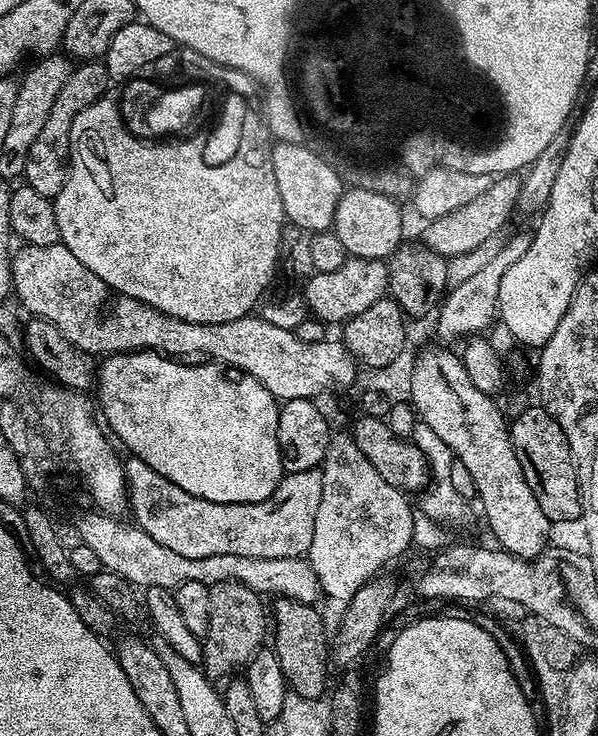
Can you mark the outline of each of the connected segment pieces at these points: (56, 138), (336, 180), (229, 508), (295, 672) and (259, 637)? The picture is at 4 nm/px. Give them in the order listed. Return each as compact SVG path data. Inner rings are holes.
M80 62L73 67L70 78L56 92L54 106L50 110L46 122L42 126L34 146L30 146L30 154L26 157L23 183L29 188L38 190L38 194L49 198L59 197L62 186L66 186L68 166L72 163L70 150L70 126L86 106L94 103L99 96L109 91L110 77L108 67L103 62Z
M280 144L271 149L274 179L278 182L285 221L307 234L326 232L332 228L338 202L346 191L341 173L332 168L315 147L312 148L304 144Z
M135 458L124 460L124 477L128 483L128 506L135 527L146 530L154 542L162 542L170 550L186 558L210 558L214 554L238 554L242 558L294 558L303 557L314 538L314 516L318 514L318 502L322 502L323 471L311 468L301 472L289 472L281 480L269 500L253 504L223 504L206 502L206 498L186 494L182 486L174 486L170 478L162 478L158 470L150 470L146 462Z
M280 598L275 601L277 604L270 608L270 620L274 625L274 632L276 628L276 644L274 643L274 651L276 657L278 658L278 666L282 666L282 674L286 678L286 682L288 683L288 687L291 692L294 694L298 694L302 698L306 698L307 700L311 700L313 702L319 701L319 696L329 691L330 683L328 684L328 668L330 669L330 630L324 624L324 617L322 615L321 609L319 607L303 604L302 602L298 602L297 600L289 600L287 598Z
M223 580L208 585L210 594L210 626L202 637L204 658L202 671L213 682L224 682L233 674L248 667L250 658L265 643L264 631L269 631L270 620L261 593L239 580Z

